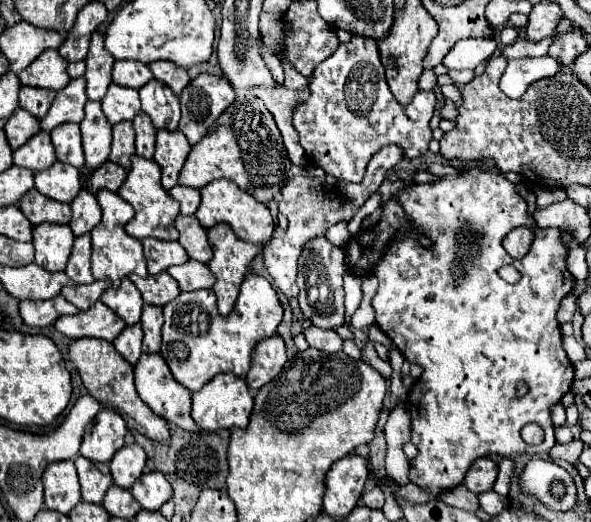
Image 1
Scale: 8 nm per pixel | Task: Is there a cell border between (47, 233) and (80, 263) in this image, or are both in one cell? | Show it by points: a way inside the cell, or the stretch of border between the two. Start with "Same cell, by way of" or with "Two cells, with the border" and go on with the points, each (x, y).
Two cells, with the border (64, 271), (73, 248), (75, 237)

